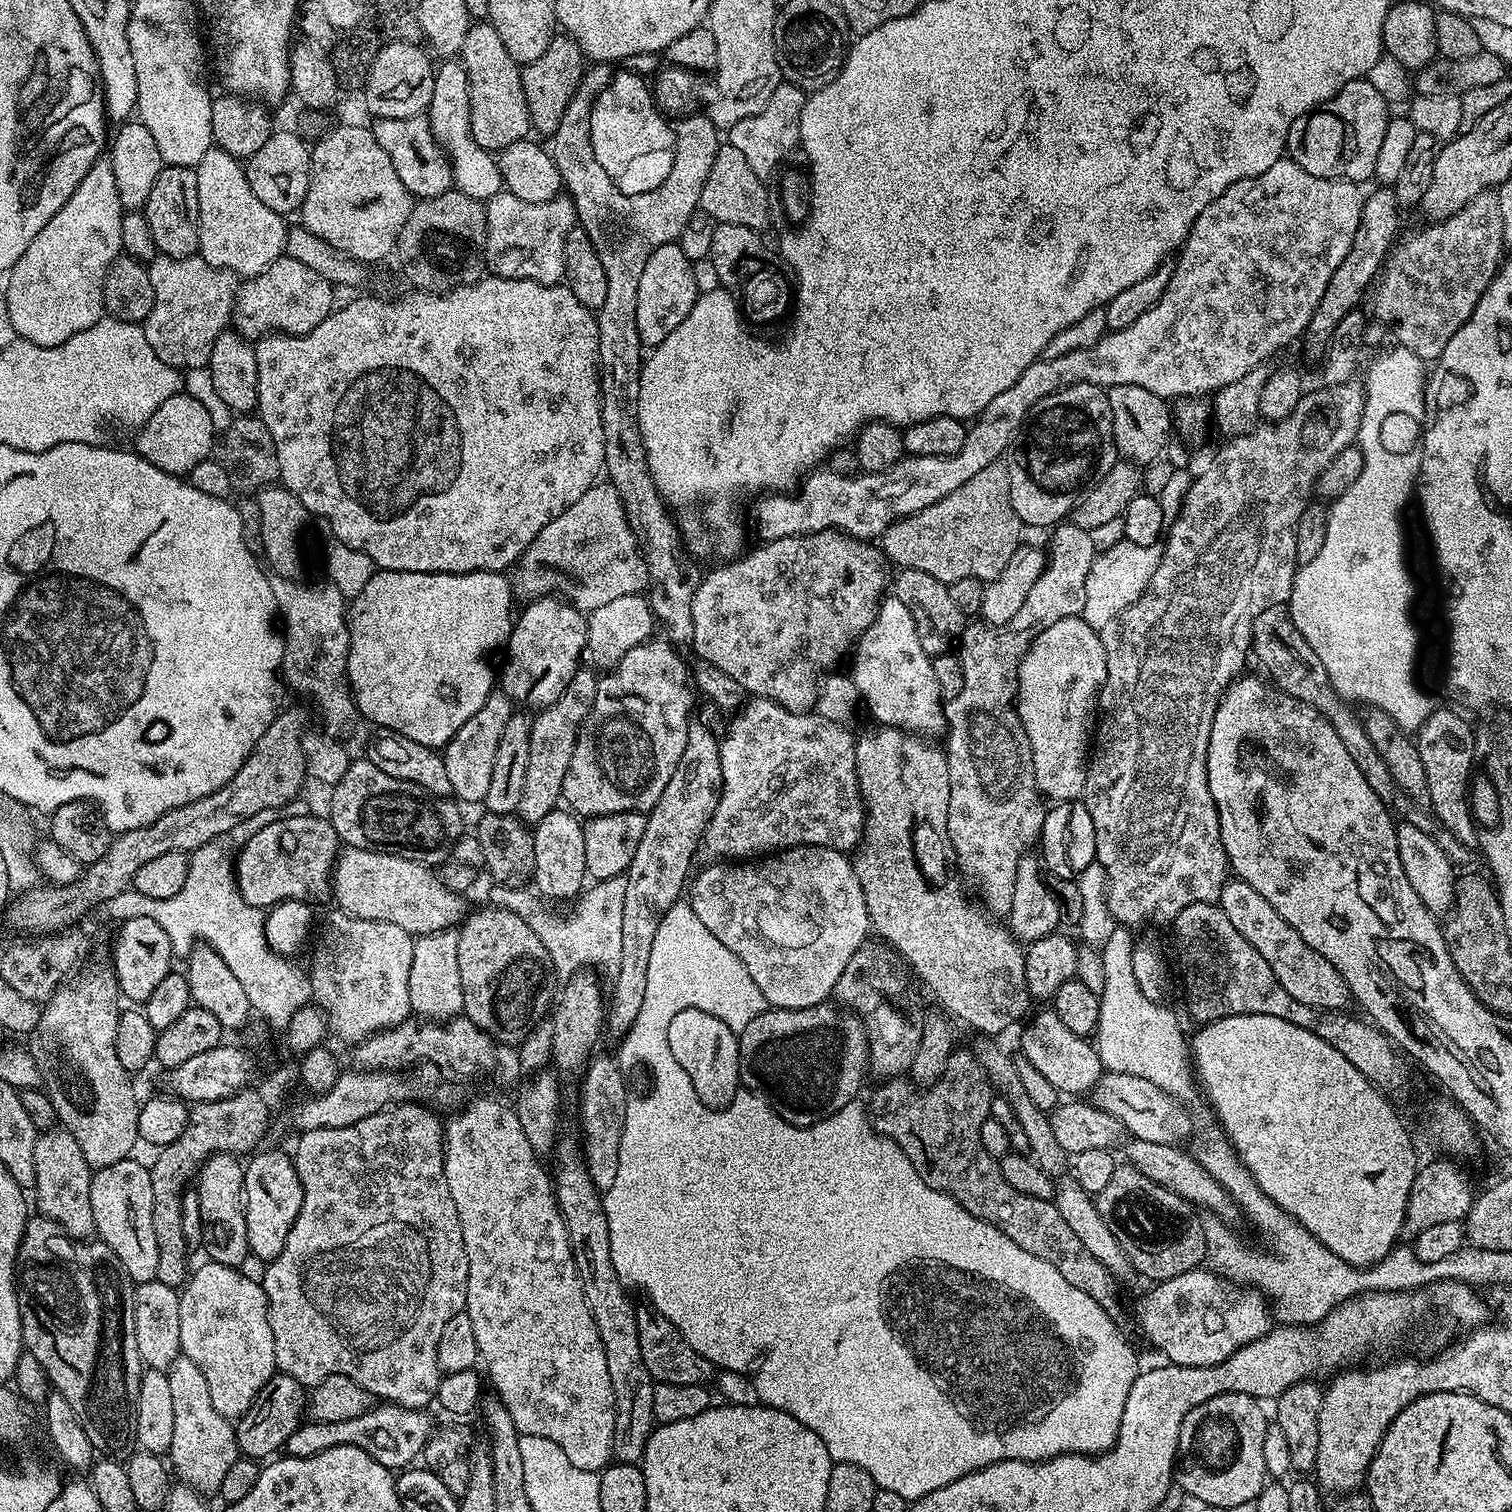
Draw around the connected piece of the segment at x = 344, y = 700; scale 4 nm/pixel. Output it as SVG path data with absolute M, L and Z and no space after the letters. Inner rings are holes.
M279 574L271 577L274 602L282 621L284 637L282 676L291 691L293 688L316 703L328 735L339 737L344 723L357 715L352 686L348 683L350 634L346 601L338 586L331 582L303 584L302 581Z

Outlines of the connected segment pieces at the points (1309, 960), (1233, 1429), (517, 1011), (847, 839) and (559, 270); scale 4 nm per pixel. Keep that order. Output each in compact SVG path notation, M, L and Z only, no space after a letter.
M1230 878L1222 886L1218 903L1226 918L1230 918L1234 930L1238 930L1238 934L1242 934L1242 938L1246 938L1246 942L1266 958L1270 970L1274 970L1274 978L1282 982L1282 990L1286 990L1290 998L1311 1008L1344 1010L1349 1007L1350 993L1342 974L1338 974L1338 970L1334 970L1318 950L1310 947L1302 934L1298 934L1298 930L1294 930L1294 926L1290 926L1290 922L1286 922L1286 918L1282 918L1282 914L1278 914L1278 910L1274 910L1258 890L1254 890L1254 886L1242 879Z
M1235 1390L1219 1392L1214 1398L1194 1406L1182 1422L1176 1451L1175 1483L1189 1497L1201 1500L1201 1505L1210 1507L1234 1507L1243 1503L1253 1503L1256 1496L1264 1489L1269 1479L1266 1461L1262 1458L1262 1438L1270 1423L1264 1417L1261 1401Z
M483 907L477 912L469 911L458 928L458 974L462 977L463 1015L467 1016L470 1022L474 1022L474 1026L481 1028L487 1036L491 1036L497 1045L518 1046L526 1038L533 1024L543 1017L540 1015L544 1011L545 1015L554 1004L553 977L550 975L546 947L542 946L538 935L526 926L518 914L504 908Z
M749 699L727 721L727 732L719 741L720 797L704 828L703 851L724 862L763 858L806 844L851 853L863 837L866 813L856 777L857 737L850 729L815 710L791 712L773 700Z
M502 190L497 196L486 201L486 242L484 262L487 271L493 276L511 280L533 280L539 284L559 284L564 280L564 239L572 228L577 227L576 207L567 195L559 194L550 202L522 202L514 194Z

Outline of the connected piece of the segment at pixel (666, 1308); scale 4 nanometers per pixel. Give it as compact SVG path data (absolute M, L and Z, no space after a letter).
M677 902L673 905L661 918L658 932L654 937L654 946L650 950L650 966L646 969L646 998L642 1001L642 1010L638 1010L638 1018L634 1018L630 1030L618 1044L618 1048L620 1048L618 1060L625 1069L632 1068L635 1064L644 1064L645 1070L652 1075L652 1085L649 1086L648 1093L645 1096L633 1095L628 1101L626 1118L622 1126L622 1142L618 1150L618 1174L614 1177L614 1186L607 1188L602 1196L606 1226L610 1232L610 1262L614 1262L614 1270L625 1288L629 1290L641 1288L648 1295L645 1296L647 1303L663 1314L680 1331L685 1342L698 1354L702 1354L702 1358L715 1364L717 1369L749 1376L754 1382L754 1390L758 1390L761 1401L767 1407L781 1408L783 1412L789 1412L791 1416L798 1418L798 1422L802 1422L802 1426L814 1430L814 1434L818 1434L818 1438L822 1438L833 1462L862 1466L862 1470L866 1470L866 1474L870 1474L870 1478L874 1478L877 1488L894 1490L894 1494L902 1494L902 1498L909 1502L930 1494L930 1490L938 1490L966 1474L976 1472L999 1460L1052 1460L1055 1456L1066 1455L1067 1452L1078 1452L1081 1456L1099 1456L1100 1453L1107 1452L1114 1446L1114 1442L1118 1438L1122 1410L1126 1408L1126 1398L1130 1394L1130 1386L1137 1378L1138 1367L1136 1368L1135 1350L1128 1345L1127 1338L1120 1333L1121 1325L1108 1316L1105 1305L1101 1301L1086 1294L1078 1286L1070 1286L1070 1282L1066 1282L1066 1278L1062 1278L1062 1274L1058 1274L1058 1270L1054 1270L1054 1266L1050 1266L1050 1262L1042 1262L1042 1258L1034 1258L1034 1254L1030 1254L1014 1242L1010 1242L1010 1238L1006 1238L1006 1234L1002 1234L1002 1230L998 1230L987 1220L974 1218L974 1214L967 1212L947 1192L939 1192L926 1186L926 1182L922 1182L918 1170L914 1170L910 1158L906 1158L906 1154L902 1154L902 1146L898 1146L888 1136L883 1136L881 1132L873 1129L863 1103L847 1104L842 1106L842 1110L830 1114L824 1120L820 1120L808 1128L795 1128L793 1124L787 1124L757 1092L741 1090L724 1108L707 1108L698 1098L698 1094L694 1094L694 1082L690 1078L690 1074L686 1070L682 1070L682 1066L678 1066L678 1062L674 1062L674 1054L670 1054L668 1027L674 1014L678 1014L684 1009L702 1010L721 1019L726 1026L730 1026L739 1034L758 1014L767 1011L767 1008L765 995L762 994L762 990L758 990L754 978L750 978L750 970L746 970L746 966L742 966L740 959L730 950L726 950L726 946L722 946L722 942L718 942L718 938L714 938L714 934L710 934L710 930L706 930L706 926L702 926L702 918L698 918L698 914L694 914L691 903Z

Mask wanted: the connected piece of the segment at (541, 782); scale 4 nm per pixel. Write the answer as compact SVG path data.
M577 667L574 678L562 690L560 697L553 704L541 707L540 713L535 713L530 734L530 754L526 766L526 782L522 785L522 798L518 815L525 824L534 826L546 814L557 811L562 800L562 782L574 756L574 746L584 725L584 719L594 706L594 698L598 694L600 681L597 673L591 667Z

